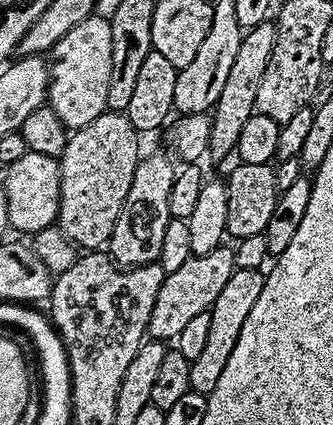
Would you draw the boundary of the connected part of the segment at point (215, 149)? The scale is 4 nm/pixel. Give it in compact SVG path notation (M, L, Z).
M271 19L263 20L257 28L247 29L241 35L238 55L230 65L230 75L222 85L222 94L218 94L218 102L211 110L212 129L210 130L210 146L208 156L211 159L224 160L235 153L238 138L242 135L242 126L256 111L258 85L262 82L262 74L266 74L266 66L270 62L270 54L276 41L276 25Z

